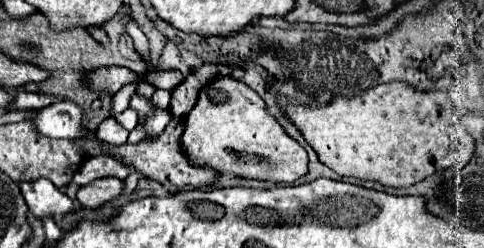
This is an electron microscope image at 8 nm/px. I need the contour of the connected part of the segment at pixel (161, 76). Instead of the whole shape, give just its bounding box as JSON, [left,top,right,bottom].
[149,71,183,91]

